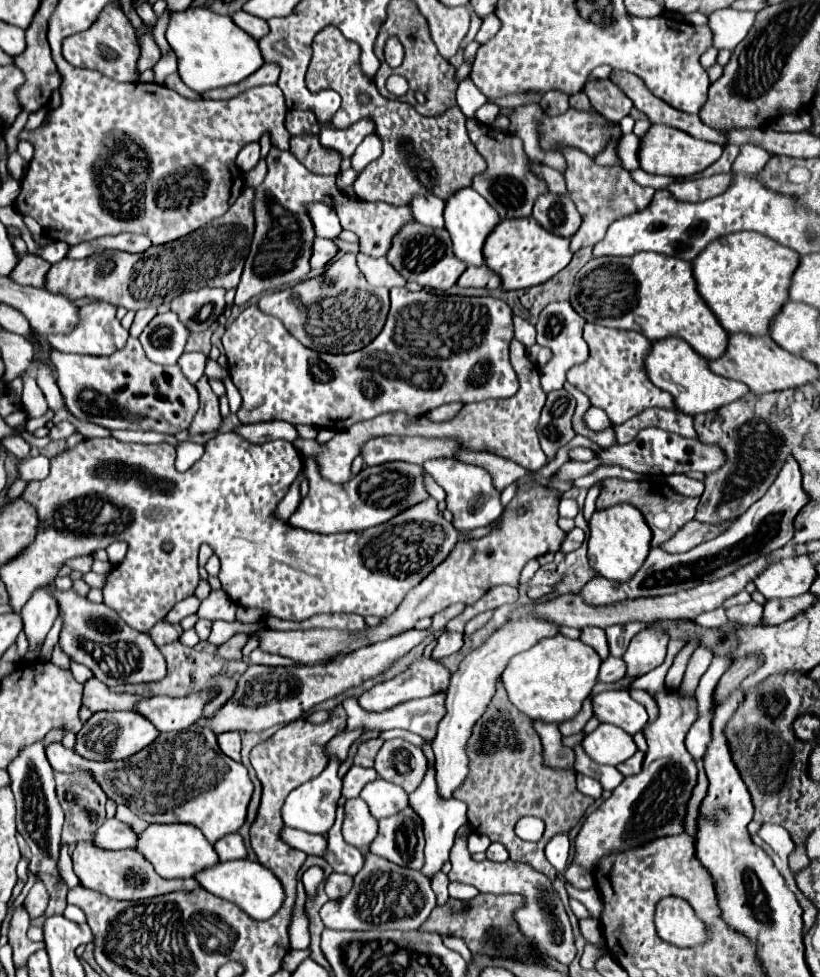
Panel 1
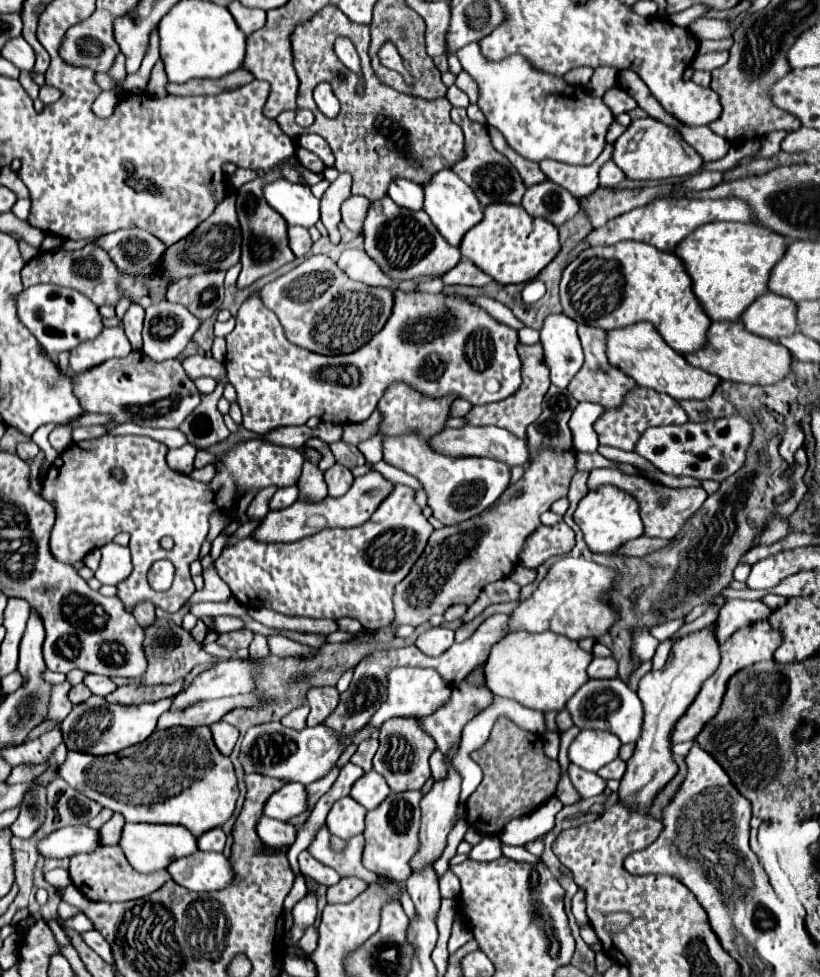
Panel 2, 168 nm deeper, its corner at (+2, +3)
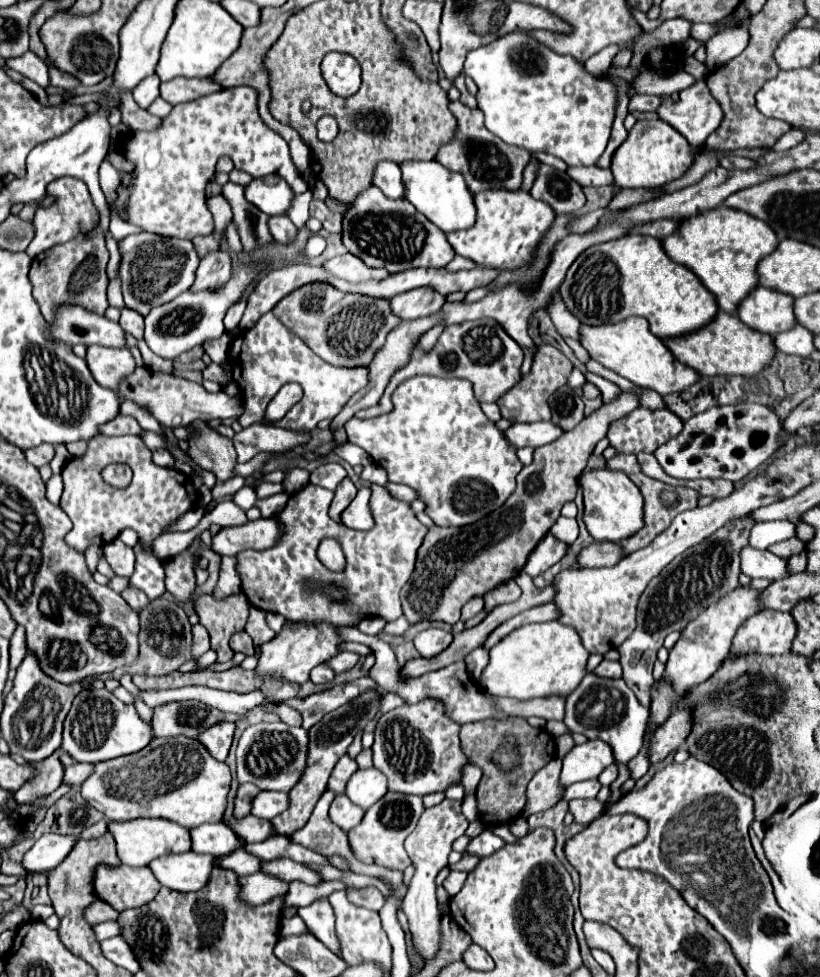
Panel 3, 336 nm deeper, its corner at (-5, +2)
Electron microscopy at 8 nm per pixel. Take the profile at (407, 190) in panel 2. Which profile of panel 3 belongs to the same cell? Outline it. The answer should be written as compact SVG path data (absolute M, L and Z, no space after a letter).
M380 160L380 164L376 164L372 182L388 198L404 198L404 184L402 184L400 168L396 164L392 164L390 160Z

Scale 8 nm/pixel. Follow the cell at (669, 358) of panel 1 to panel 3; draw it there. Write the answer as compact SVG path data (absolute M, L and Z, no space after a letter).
M638 316L616 322L616 324L602 324L602 326L582 324L580 326L580 344L602 366L628 378L632 384L636 384L640 388L656 390L660 396L670 394L670 392L682 392L684 388L692 386L700 378L692 368L680 364L668 352L668 348L662 344L662 340L650 332L648 322Z

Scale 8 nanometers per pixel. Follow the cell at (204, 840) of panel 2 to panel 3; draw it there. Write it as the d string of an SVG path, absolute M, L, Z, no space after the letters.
M222 822L202 824L200 828L192 828L190 840L192 840L192 852L198 852L198 854L226 856L232 850L240 848L240 840Z

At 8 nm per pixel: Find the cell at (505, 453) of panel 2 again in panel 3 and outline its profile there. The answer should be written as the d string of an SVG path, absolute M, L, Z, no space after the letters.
M530 422L530 424L514 424L512 428L506 430L506 438L516 446L516 448L524 448L524 446L544 446L550 444L554 440L558 440L562 436L562 428L552 424L552 422Z

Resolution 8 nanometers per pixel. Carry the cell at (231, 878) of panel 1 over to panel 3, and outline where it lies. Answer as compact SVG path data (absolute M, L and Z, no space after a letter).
M196 852L164 854L152 860L148 868L154 872L156 880L164 888L176 892L196 892L208 882L212 870L212 856Z

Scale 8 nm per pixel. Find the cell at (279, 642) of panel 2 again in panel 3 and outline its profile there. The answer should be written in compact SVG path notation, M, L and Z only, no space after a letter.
M340 652L336 658L332 658L332 660L328 660L326 664L334 670L334 672L346 672L346 670L350 670L350 668L354 668L356 664L358 664L358 660L360 660L360 656L358 654L354 654L354 652Z

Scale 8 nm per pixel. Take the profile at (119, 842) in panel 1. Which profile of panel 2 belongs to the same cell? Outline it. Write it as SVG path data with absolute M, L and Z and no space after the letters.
M87 825L63 827L43 841L39 841L39 853L43 857L71 857L75 853L89 853L101 847L97 843L97 829Z

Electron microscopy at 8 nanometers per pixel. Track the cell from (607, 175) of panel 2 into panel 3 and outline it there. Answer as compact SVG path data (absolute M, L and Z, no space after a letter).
M596 166L568 168L568 176L572 180L576 180L580 186L606 186L606 184L612 184L612 172L596 168Z

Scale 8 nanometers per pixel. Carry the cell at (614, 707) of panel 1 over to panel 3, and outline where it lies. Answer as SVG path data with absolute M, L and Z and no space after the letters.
M586 674L576 690L566 698L564 724L570 732L580 732L590 740L604 740L614 752L614 764L630 762L644 744L644 730L648 722L648 708L638 702L624 680L600 678Z

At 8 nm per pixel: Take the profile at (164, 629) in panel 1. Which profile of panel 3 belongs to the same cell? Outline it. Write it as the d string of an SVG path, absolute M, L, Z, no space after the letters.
M124 588L122 590L122 594L120 594L126 602L128 602L128 606L132 608L132 610L136 610L136 612L140 612L142 608L146 608L148 606L148 596L142 592L142 590L136 590L136 588Z

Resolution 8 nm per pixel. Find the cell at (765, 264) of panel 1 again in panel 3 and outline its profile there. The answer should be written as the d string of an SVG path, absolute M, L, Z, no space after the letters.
M724 206L684 218L680 228L672 232L668 240L662 240L664 252L672 256L674 262L690 268L716 296L718 308L724 312L736 312L738 304L754 290L758 284L756 266L762 256L768 256L776 248L776 244L778 238L768 224L746 212L736 212Z

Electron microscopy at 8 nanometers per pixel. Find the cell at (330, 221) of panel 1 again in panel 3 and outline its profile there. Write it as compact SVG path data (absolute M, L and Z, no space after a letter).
M264 176L244 186L244 198L262 212L266 212L268 216L272 216L286 214L294 194L280 176Z

